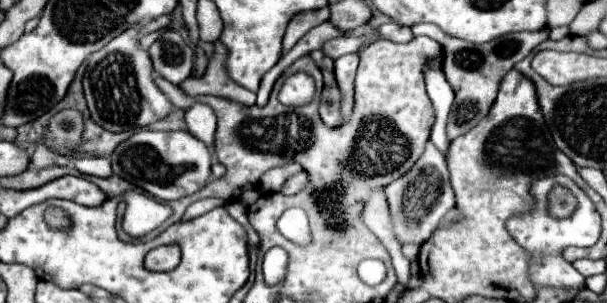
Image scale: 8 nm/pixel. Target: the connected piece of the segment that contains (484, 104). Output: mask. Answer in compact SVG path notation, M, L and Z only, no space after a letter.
M433 24L433 40L437 40L443 46L443 70L445 76L455 90L455 102L449 112L447 120L447 136L457 138L465 132L469 132L481 118L487 116L489 108L493 106L499 84L505 78L505 74L519 62L523 60L539 42L547 38L549 30L537 30L537 32L519 32L519 34L505 34L501 38L495 38L485 44L471 44L461 38L453 38L449 34L443 34L439 26Z

